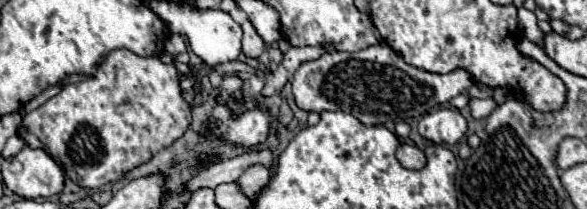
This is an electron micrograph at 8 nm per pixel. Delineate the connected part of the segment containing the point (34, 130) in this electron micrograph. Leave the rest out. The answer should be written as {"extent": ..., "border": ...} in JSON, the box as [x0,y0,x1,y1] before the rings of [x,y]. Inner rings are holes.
{"extent":[19,50,191,190],"border":[[[113,50],[89,80],[65,86],[57,96],[37,110],[23,116],[19,136],[31,148],[43,148],[75,182],[91,190],[123,180],[133,168],[149,162],[159,150],[169,148],[191,126],[191,110],[179,90],[179,74],[171,64],[163,64],[157,56],[137,56],[135,52]]]}

